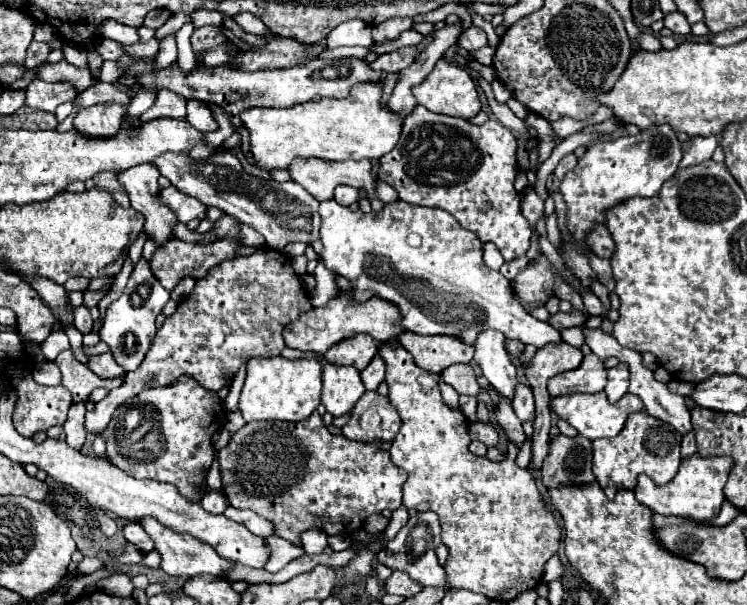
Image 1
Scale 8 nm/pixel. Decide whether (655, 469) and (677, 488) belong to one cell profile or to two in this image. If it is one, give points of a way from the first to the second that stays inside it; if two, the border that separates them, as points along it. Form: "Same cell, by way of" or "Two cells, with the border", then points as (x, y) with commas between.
Two cells, with the border (634, 490), (637, 487), (637, 480), (641, 474), (646, 474), (658, 485), (670, 483), (678, 474), (678, 469), (683, 460)

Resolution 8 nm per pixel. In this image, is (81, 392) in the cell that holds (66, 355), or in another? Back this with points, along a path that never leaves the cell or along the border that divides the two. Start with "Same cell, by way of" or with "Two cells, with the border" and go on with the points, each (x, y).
Same cell, by way of (68, 374)

